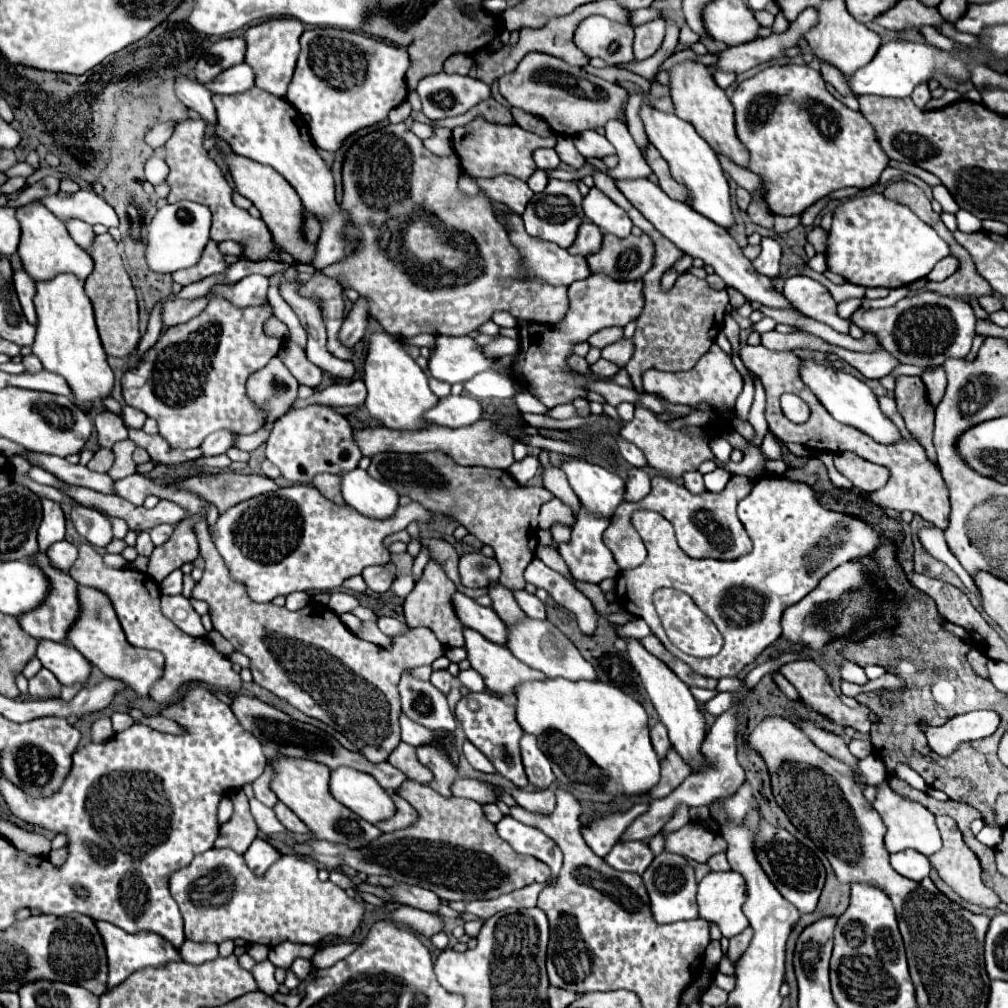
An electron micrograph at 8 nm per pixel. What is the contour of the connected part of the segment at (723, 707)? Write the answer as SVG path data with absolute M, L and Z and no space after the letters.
M718 693L714 699L710 699L704 707L706 707L706 711L710 711L712 715L722 715L724 711L728 711L728 707L732 707L734 703L734 695L732 693Z

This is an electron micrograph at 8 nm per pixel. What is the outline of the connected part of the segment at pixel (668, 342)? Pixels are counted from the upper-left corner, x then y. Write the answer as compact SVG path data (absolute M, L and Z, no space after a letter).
M652 267L648 271L648 279L644 279L646 305L644 305L642 315L638 317L638 327L636 327L636 333L634 333L636 351L624 367L630 373L636 391L640 391L640 393L644 391L644 389L640 389L640 373L644 373L644 369L650 369L650 367L656 367L660 371L690 371L690 369L694 369L700 355L704 355L710 349L710 345L714 343L718 331L722 329L724 315L726 315L726 305L730 303L726 289L716 291L704 279L698 279L692 273L682 273L676 279L674 287L664 293L664 291L660 291L660 275L654 277L652 273L662 273L662 267Z

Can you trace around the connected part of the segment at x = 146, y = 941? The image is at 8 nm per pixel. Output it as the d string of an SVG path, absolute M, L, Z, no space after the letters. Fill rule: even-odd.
M96 921L96 927L100 929L100 935L104 937L104 945L108 951L108 965L110 965L108 989L112 989L112 985L118 985L120 981L124 981L136 969L164 967L172 961L182 961L180 951L172 943L164 941L164 937L158 937L156 933L126 933L108 921Z

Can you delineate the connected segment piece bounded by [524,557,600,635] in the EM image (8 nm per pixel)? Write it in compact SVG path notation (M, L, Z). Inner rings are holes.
M534 557L524 571L524 579L526 583L546 589L558 605L572 611L578 619L578 627L582 629L582 633L586 635L594 633L600 615L596 613L590 599L584 593L580 593L562 573L546 567L540 559Z

